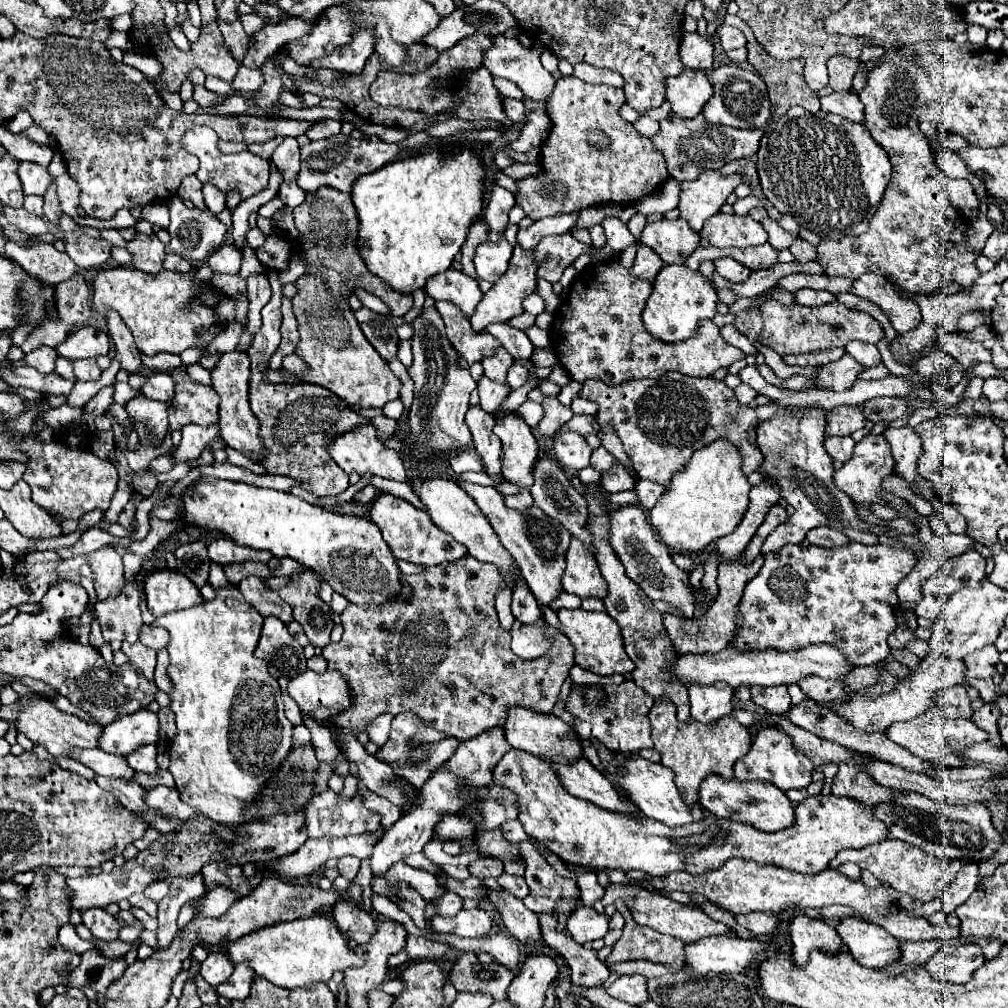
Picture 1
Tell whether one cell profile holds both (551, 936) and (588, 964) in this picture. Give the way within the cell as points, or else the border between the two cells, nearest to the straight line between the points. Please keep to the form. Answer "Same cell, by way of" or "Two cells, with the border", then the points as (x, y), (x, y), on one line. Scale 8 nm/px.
Same cell, by way of (592, 960)

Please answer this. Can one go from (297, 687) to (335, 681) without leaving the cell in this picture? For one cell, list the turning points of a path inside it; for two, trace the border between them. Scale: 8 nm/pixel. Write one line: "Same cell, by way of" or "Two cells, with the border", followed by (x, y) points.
Same cell, by way of (316, 681)

